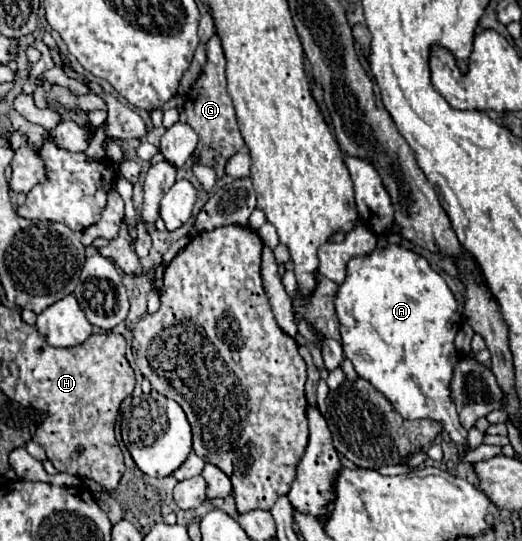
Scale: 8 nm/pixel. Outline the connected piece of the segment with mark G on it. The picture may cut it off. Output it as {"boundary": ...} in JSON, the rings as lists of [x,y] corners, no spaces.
{"boundary":[[[214,35],[208,41],[208,63],[202,69],[202,75],[198,77],[198,81],[192,85],[186,103],[184,103],[184,111],[180,113],[180,121],[188,123],[200,137],[198,147],[194,151],[194,159],[198,159],[204,165],[210,165],[216,169],[218,177],[224,177],[224,163],[238,151],[242,151],[244,141],[236,123],[236,115],[234,115],[234,105],[232,99],[228,97],[226,91],[226,75],[224,75],[224,51],[220,45],[218,35]]]}

